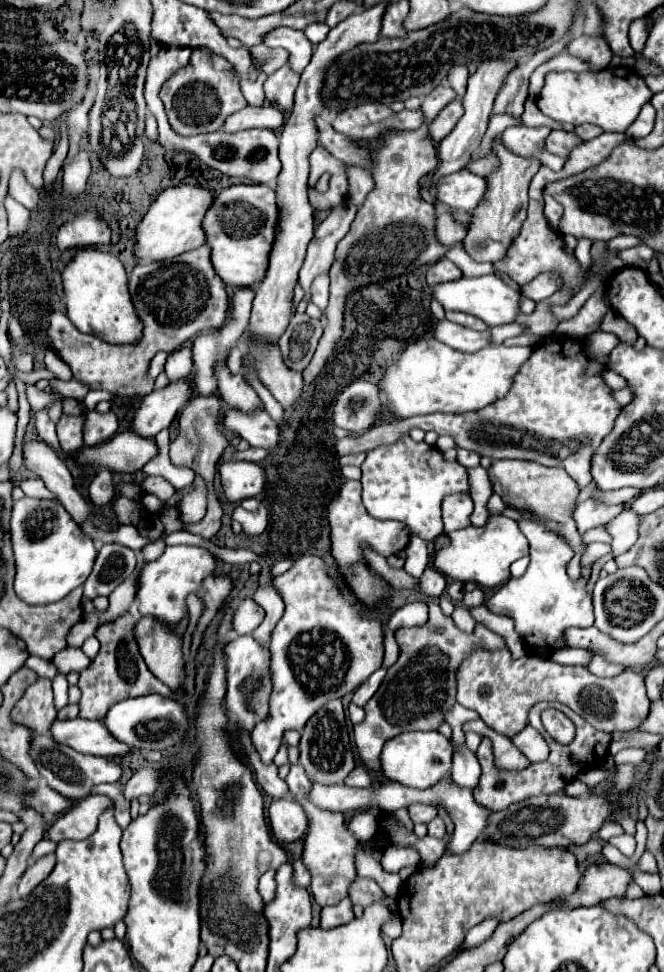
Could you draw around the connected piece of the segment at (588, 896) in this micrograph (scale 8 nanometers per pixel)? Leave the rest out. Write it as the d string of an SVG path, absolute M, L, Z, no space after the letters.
M603 862L597 866L589 866L583 876L583 884L579 884L575 894L561 900L569 908L593 906L607 898L625 896L631 882L633 882L633 874L629 870L613 866L611 862Z

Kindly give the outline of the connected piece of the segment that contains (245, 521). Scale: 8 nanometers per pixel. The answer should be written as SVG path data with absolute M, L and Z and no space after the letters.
M235 506L233 520L237 520L243 526L245 534L251 534L251 536L261 534L267 526L267 510L265 506L259 506L259 510L249 512L249 510L243 510L241 506Z

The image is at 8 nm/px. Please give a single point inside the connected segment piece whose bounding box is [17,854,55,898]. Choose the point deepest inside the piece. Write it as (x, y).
(42, 868)

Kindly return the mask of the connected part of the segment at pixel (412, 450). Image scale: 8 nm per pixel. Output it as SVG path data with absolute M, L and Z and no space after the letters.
M409 436L395 444L379 446L369 452L363 470L363 504L373 518L405 522L411 534L431 542L443 534L441 500L445 494L467 492L467 472L459 462L447 462L443 454L425 442L413 442Z

